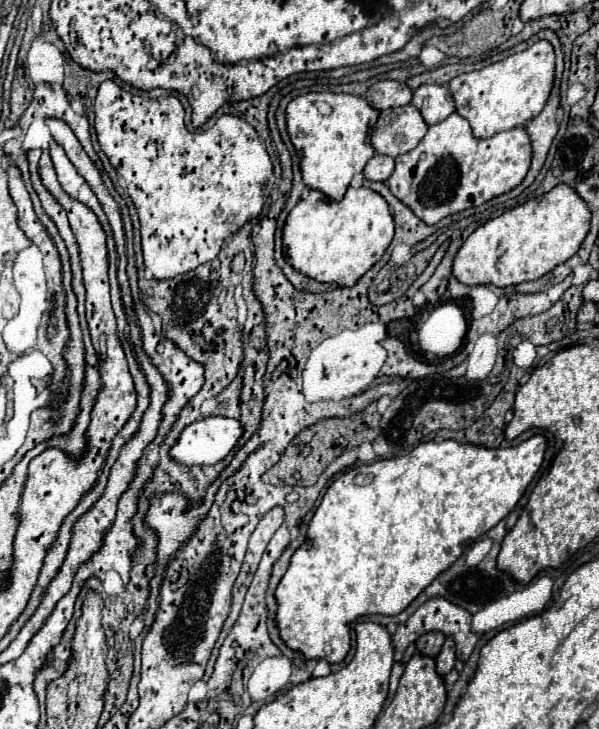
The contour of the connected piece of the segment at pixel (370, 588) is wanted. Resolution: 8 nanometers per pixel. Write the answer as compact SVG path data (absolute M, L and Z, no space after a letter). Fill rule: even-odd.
M532 436L528 440L524 440L518 446L510 446L510 448L482 448L482 446L472 446L472 444L458 444L454 440L444 440L444 442L422 442L418 444L412 452L408 452L406 456L396 456L396 458L386 458L386 460L378 460L378 462L370 462L364 464L342 476L338 476L328 490L322 496L320 506L316 508L310 524L308 524L308 534L304 544L292 554L290 558L290 566L286 570L286 574L282 576L282 580L276 586L274 598L278 602L278 612L276 612L276 626L280 632L280 638L284 640L284 644L296 652L302 652L308 660L326 660L330 664L334 662L342 662L346 652L350 650L350 624L354 620L358 620L360 616L368 616L368 614L386 614L386 616L394 616L400 614L440 572L444 572L448 566L452 566L452 562L456 562L460 558L460 554L464 554L464 550L468 550L468 546L472 542L476 542L480 536L484 536L492 526L496 526L504 516L510 514L510 510L518 504L518 500L522 498L522 494L526 492L528 484L532 482L534 474L538 472L542 458L546 452L546 438L544 436ZM357 475L371 475L372 482L366 485L357 485L355 477Z

